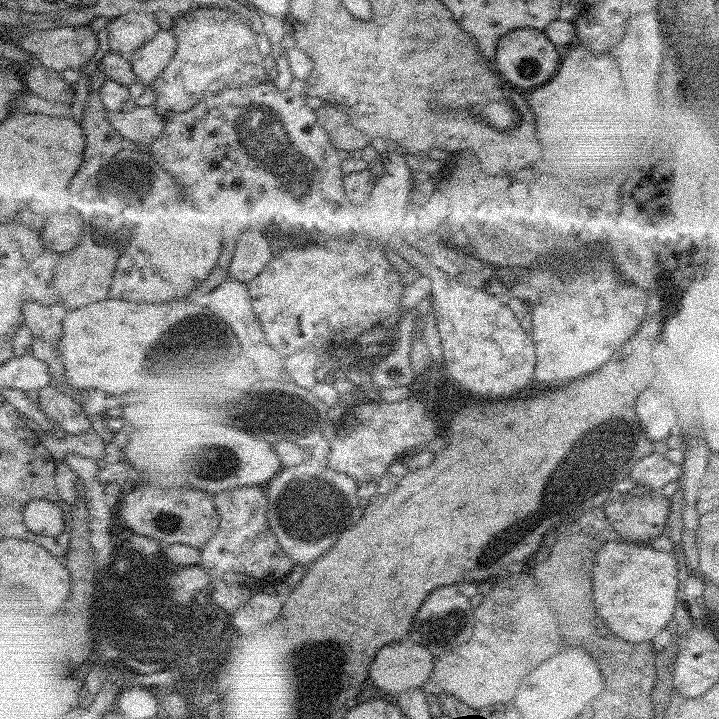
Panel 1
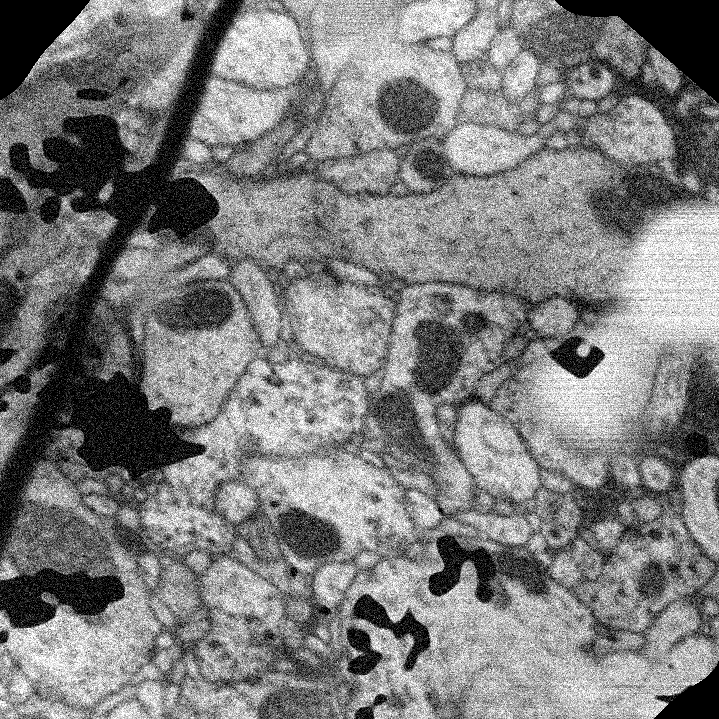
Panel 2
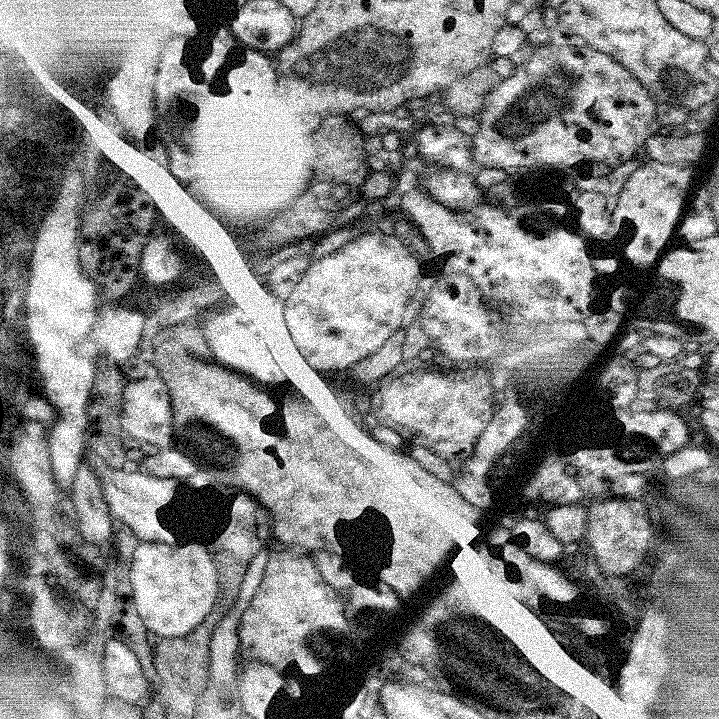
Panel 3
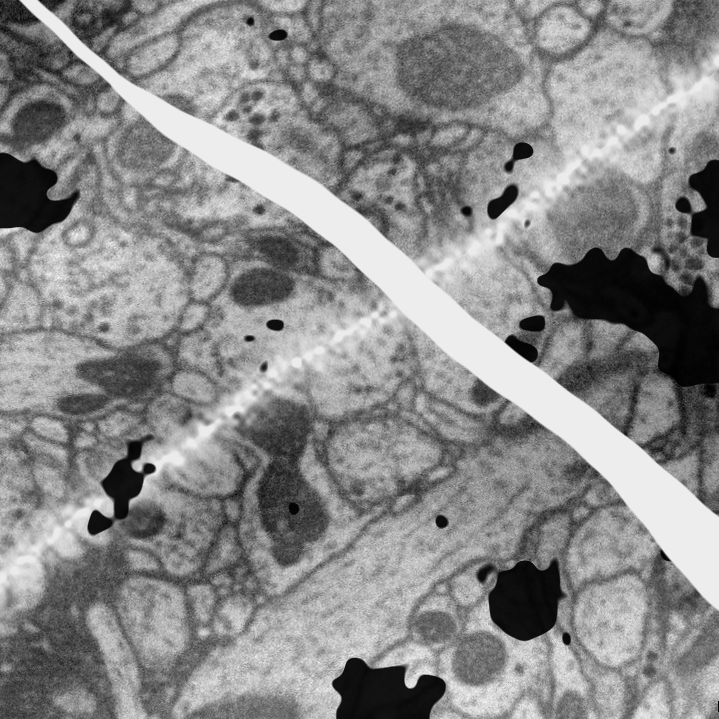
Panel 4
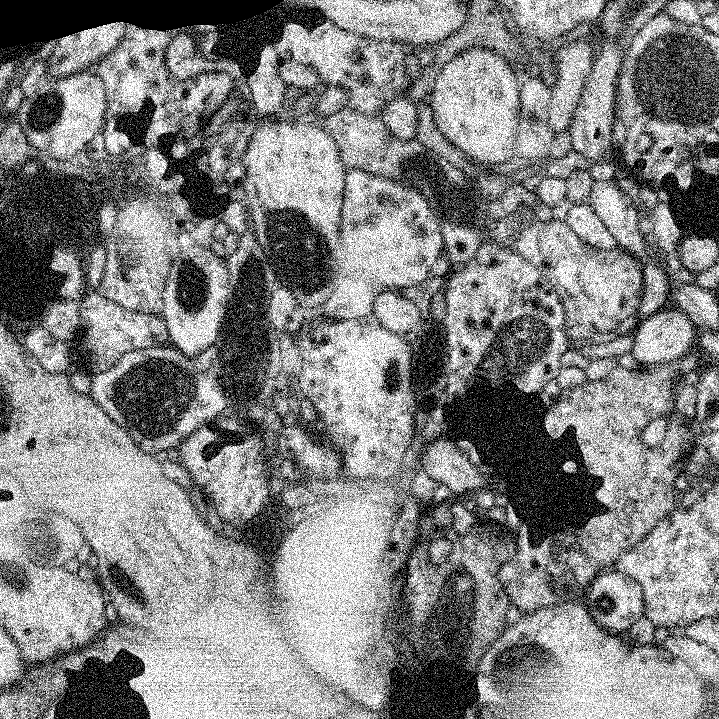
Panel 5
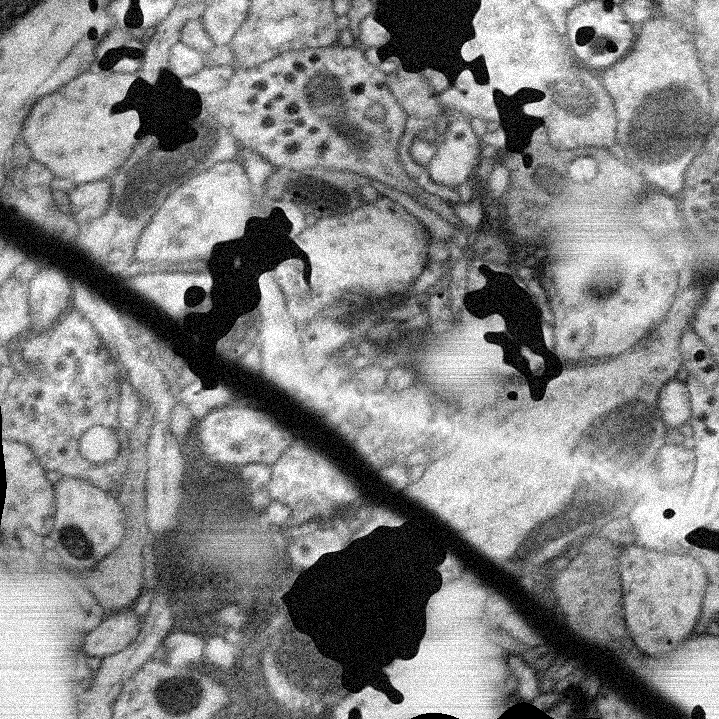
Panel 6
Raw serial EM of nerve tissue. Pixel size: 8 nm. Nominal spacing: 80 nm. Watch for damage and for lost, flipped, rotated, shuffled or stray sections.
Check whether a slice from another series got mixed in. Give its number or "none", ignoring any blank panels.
none

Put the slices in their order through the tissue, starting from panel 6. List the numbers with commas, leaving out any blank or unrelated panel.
6, 1, 5, 3, 4, 2

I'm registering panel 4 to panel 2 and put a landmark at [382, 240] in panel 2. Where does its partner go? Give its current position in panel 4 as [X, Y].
[414, 544]

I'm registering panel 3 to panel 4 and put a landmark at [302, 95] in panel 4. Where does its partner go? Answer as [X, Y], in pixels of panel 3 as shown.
[529, 65]

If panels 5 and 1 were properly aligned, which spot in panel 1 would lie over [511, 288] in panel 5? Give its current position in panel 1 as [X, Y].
[206, 140]

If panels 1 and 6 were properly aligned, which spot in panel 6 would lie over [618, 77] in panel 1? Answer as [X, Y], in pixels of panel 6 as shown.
[691, 59]

